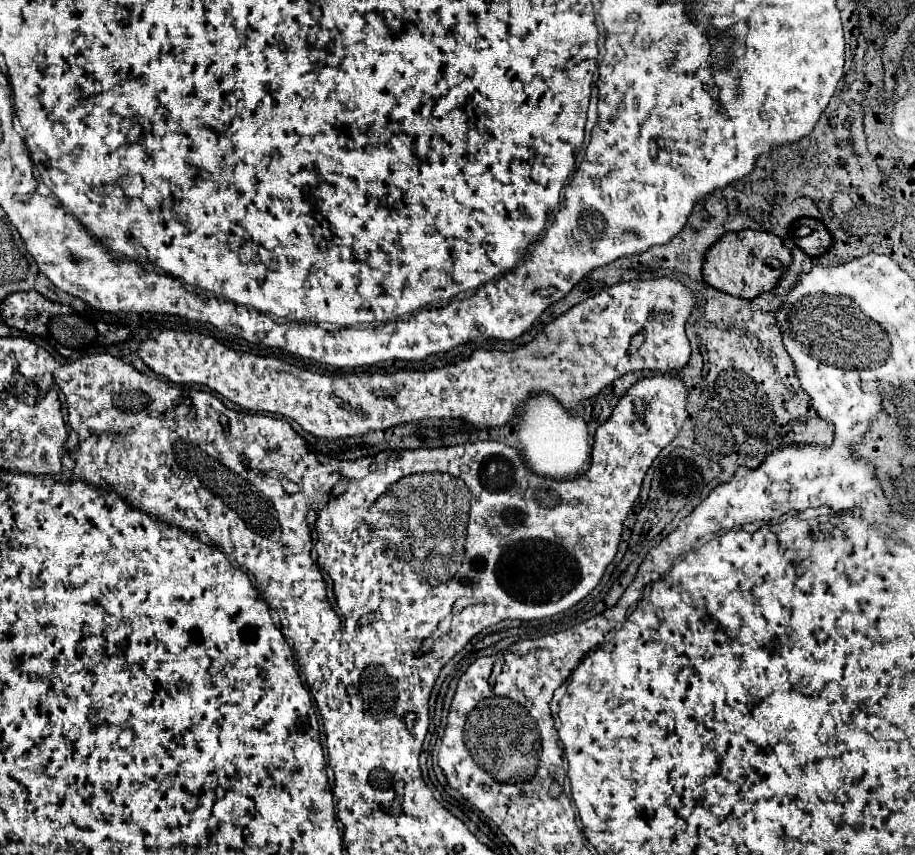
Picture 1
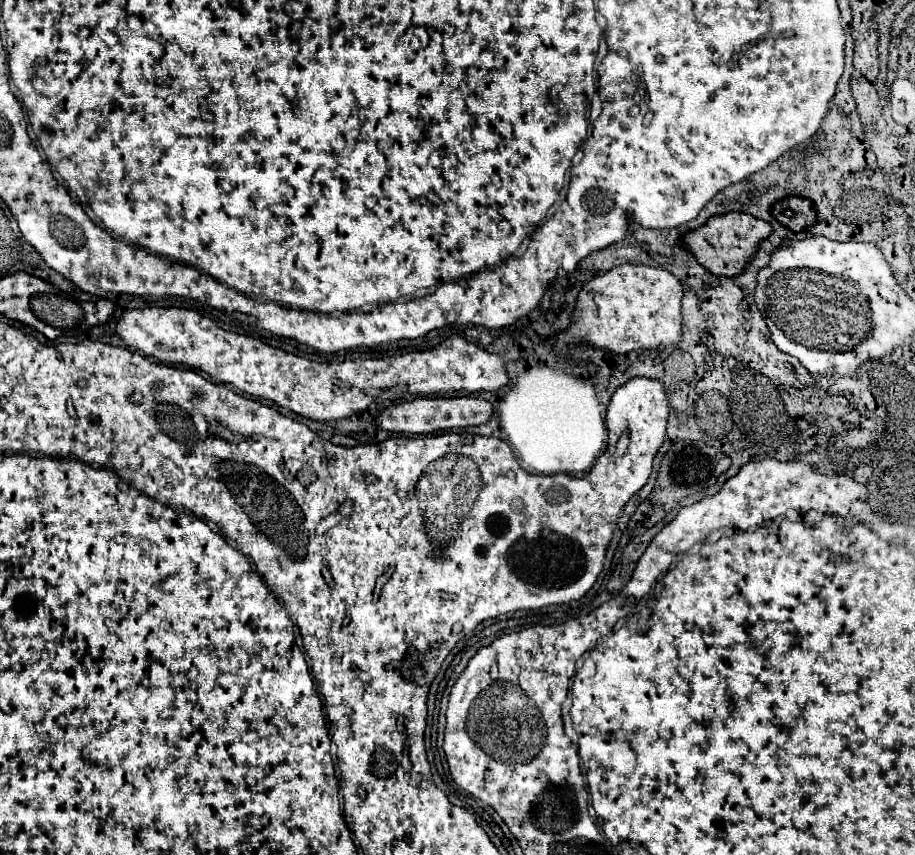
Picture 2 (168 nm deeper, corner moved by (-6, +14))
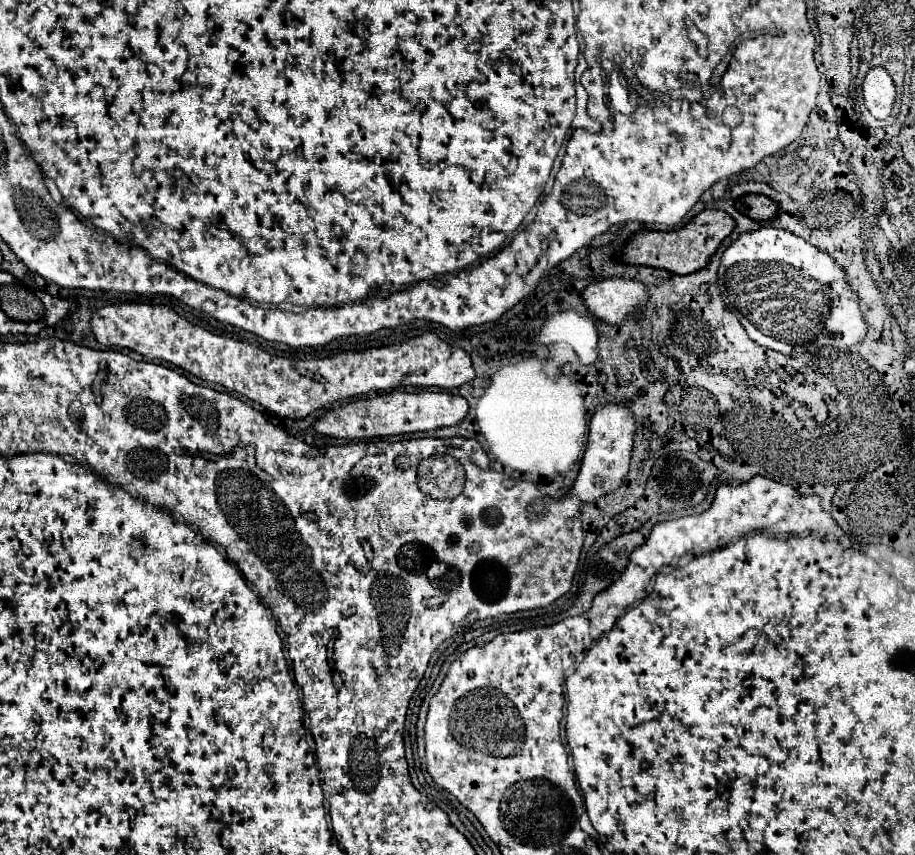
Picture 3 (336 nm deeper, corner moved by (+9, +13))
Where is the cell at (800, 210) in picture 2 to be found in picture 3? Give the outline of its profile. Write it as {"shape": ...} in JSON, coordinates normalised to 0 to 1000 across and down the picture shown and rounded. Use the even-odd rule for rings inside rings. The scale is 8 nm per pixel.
{"shape":[[[814,227],[814,229],[808,229],[803,234],[803,243],[810,250],[823,255],[825,260],[838,260],[838,257],[847,255],[849,248],[851,248],[849,236],[845,236],[838,229],[832,229],[832,227]]]}

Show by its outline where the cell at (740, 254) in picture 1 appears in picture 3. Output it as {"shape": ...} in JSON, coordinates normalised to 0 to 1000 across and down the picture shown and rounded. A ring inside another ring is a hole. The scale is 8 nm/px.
{"shape":[[[768,246],[764,248],[755,260],[751,260],[746,267],[731,269],[731,271],[709,271],[698,269],[694,271],[685,285],[677,292],[677,304],[685,306],[690,311],[714,311],[725,313],[736,320],[755,320],[773,311],[779,295],[786,290],[788,281],[799,274],[803,267],[803,257],[788,246]]]}

